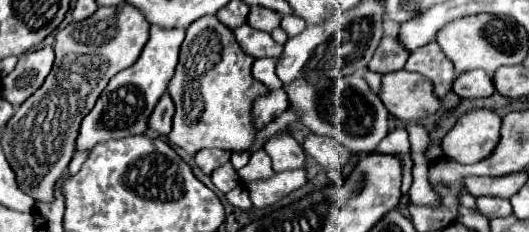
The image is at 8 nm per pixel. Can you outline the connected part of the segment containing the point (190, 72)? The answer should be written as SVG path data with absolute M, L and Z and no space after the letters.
M205 16L193 22L187 28L185 42L181 44L175 76L167 86L175 104L169 142L189 154L195 154L201 148L221 148L229 152L247 150L255 140L251 104L253 98L267 90L251 76L253 60L255 58L249 58L243 50L239 50L233 32L215 16Z

